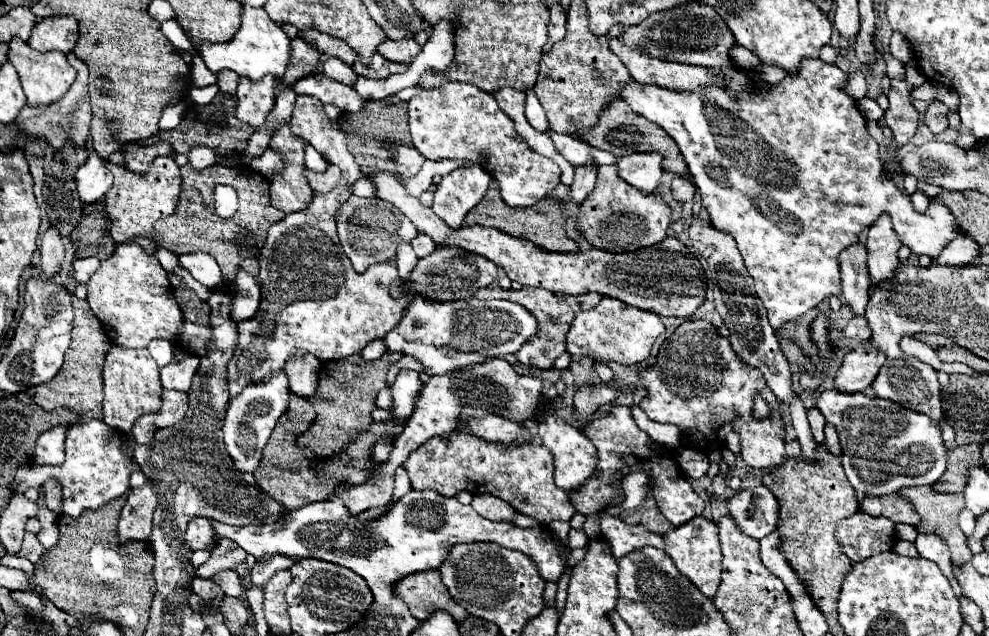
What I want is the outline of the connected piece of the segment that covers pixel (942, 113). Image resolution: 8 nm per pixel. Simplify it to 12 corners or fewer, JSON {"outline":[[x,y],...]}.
{"outline":[[931,101],[925,125],[936,134],[949,127],[947,111],[941,101]]}

